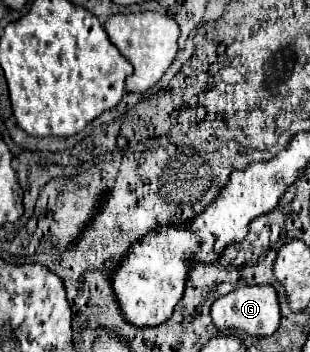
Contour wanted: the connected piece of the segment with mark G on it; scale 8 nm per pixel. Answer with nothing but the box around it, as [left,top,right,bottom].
[212,284,280,336]

